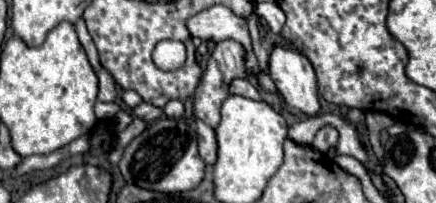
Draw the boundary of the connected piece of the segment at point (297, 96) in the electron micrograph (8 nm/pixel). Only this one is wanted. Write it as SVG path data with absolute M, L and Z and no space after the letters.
M275 46L269 56L269 76L283 100L307 116L321 110L317 94L317 78L311 62L295 48Z

